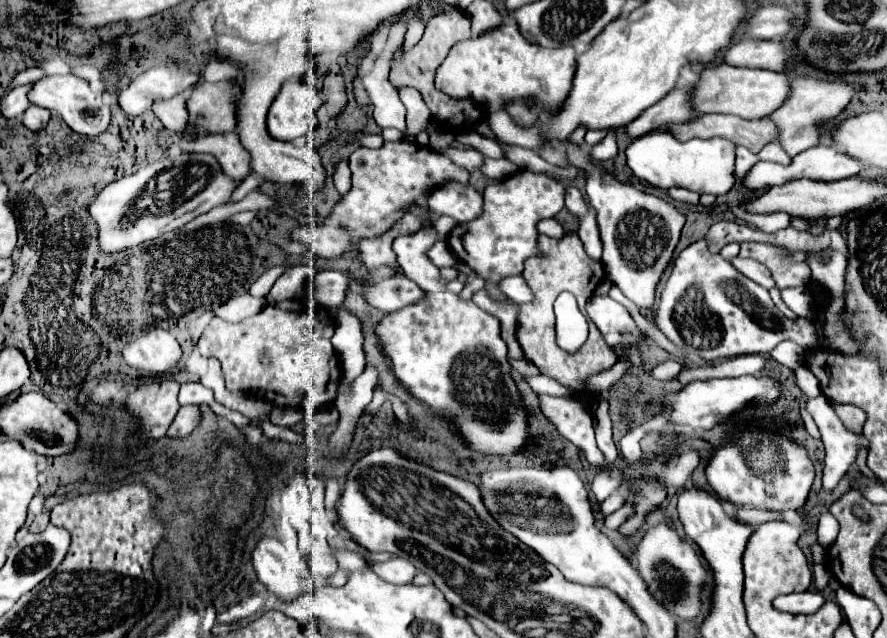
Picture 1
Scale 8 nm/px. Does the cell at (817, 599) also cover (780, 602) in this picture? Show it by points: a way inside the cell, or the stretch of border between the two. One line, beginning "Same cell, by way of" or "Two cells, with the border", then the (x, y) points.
Same cell, by way of (796, 607)

